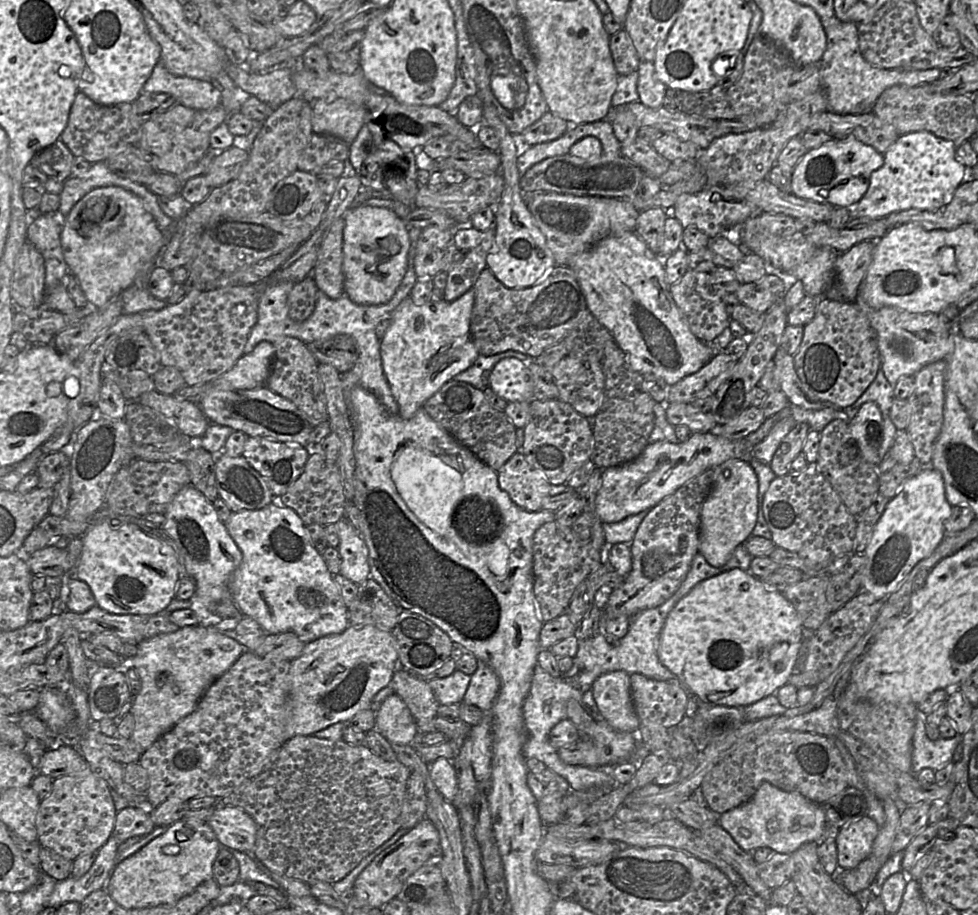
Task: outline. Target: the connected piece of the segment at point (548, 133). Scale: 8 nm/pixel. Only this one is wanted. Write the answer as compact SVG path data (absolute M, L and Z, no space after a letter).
M547 111L540 119L519 134L511 134L517 157L536 144L549 142L561 137L570 128L570 123Z

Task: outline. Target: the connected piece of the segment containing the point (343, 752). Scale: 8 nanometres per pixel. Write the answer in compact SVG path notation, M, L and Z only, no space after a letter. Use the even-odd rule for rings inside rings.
M301 735L286 741L267 759L258 775L221 798L220 804L240 807L254 819L257 825L257 834L253 855L261 865L277 874L307 883L321 881L333 884L346 877L363 858L371 854L400 829L400 816L410 774L411 771L400 761L386 761L374 754L367 746L352 746L343 740L328 740L317 738L314 735Z

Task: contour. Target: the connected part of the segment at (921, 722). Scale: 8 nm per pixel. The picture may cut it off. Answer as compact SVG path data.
M917 711L915 731L912 738L912 767L911 772L917 774L924 768L934 771L943 769L952 762L956 747L962 742L962 736L957 734L954 738L930 740L926 733L926 715Z

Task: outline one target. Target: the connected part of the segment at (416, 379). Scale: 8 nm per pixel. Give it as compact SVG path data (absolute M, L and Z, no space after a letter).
M472 288L453 302L428 302L417 306L410 297L407 297L392 312L390 327L380 341L380 354L383 372L398 404L398 415L401 418L411 419L445 383L472 366L478 358L479 353L470 333L474 302L475 292Z

